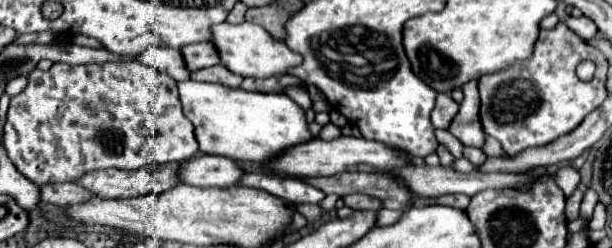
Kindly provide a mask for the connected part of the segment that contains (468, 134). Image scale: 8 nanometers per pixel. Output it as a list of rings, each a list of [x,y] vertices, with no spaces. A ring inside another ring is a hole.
[[[467,82],[463,86],[465,98],[459,106],[457,116],[449,124],[449,132],[463,144],[463,146],[483,146],[485,132],[479,122],[479,92],[477,82]]]

